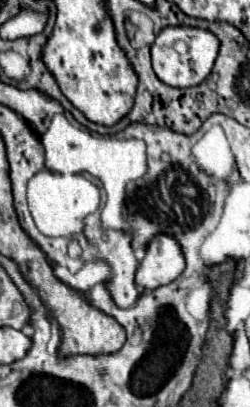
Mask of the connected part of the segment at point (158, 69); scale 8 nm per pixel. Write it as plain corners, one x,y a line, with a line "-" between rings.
164,27
152,45
152,65
158,79
170,87
194,87
202,83
212,71
218,55
218,39
210,31
196,27

